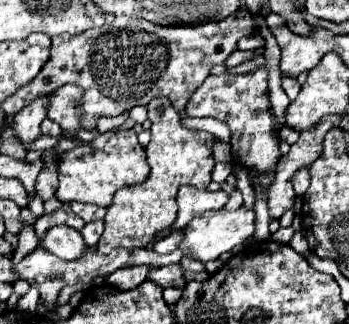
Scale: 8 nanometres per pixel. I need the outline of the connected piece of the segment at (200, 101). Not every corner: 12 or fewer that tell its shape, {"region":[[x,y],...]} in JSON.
{"region":[[268,67],[210,75],[186,105],[232,131],[236,165],[268,193],[280,159]]}

